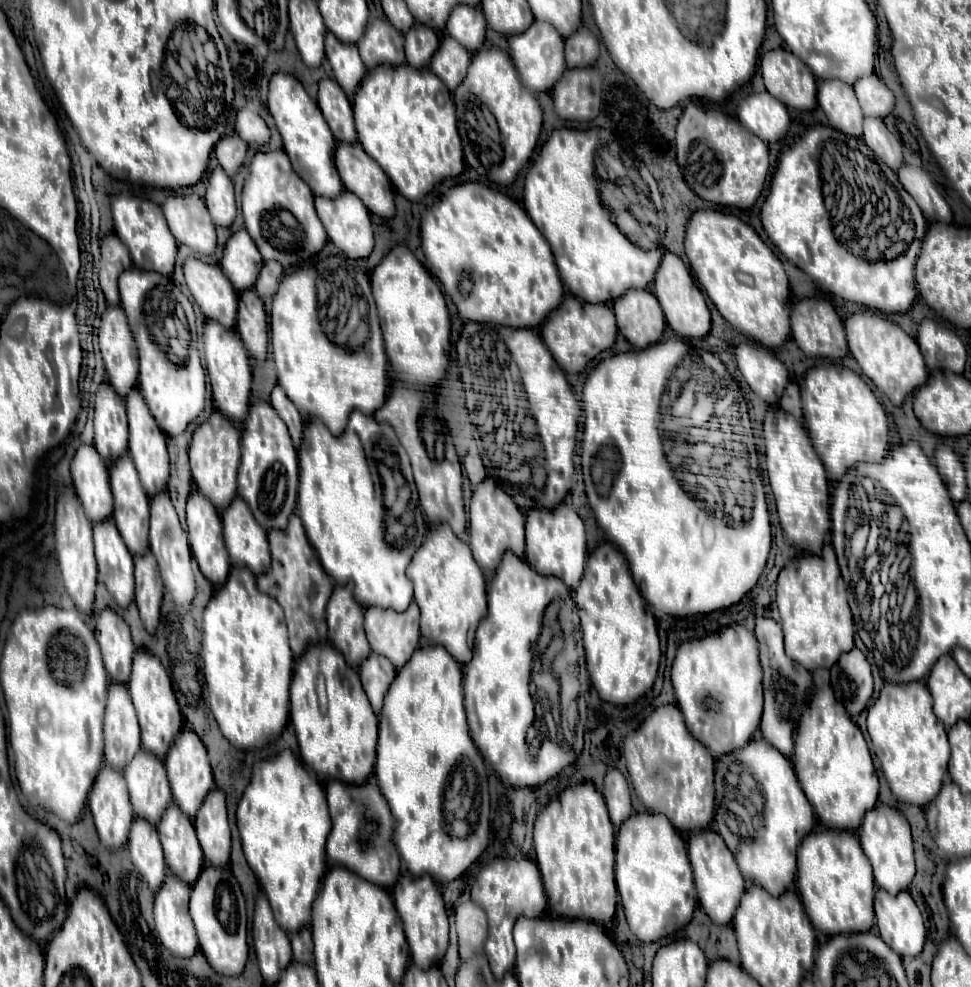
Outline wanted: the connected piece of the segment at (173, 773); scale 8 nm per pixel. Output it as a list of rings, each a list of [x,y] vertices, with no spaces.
[[[183,730],[181,736],[177,736],[177,740],[173,742],[173,748],[169,748],[169,756],[165,756],[165,768],[167,768],[167,778],[171,784],[173,802],[181,808],[181,812],[185,812],[185,816],[193,818],[199,806],[203,804],[205,796],[215,788],[207,750],[195,732]]]

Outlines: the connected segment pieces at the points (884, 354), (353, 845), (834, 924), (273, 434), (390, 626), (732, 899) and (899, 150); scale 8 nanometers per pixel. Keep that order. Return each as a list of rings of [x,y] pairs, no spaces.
[[[859,312],[845,320],[845,332],[849,342],[849,352],[861,366],[863,374],[895,404],[901,406],[905,396],[913,390],[921,388],[921,384],[927,382],[929,370],[925,366],[925,360],[921,356],[921,350],[917,348],[917,342],[903,332],[901,326],[883,320],[879,314],[871,312]]]
[[[375,776],[365,780],[361,786],[349,786],[345,782],[331,780],[327,784],[327,800],[333,820],[333,828],[327,840],[327,858],[337,866],[345,866],[351,872],[357,872],[357,876],[369,880],[371,884],[377,884],[385,890],[391,888],[397,882],[401,860],[391,842],[393,816],[385,804],[385,798],[381,796]]]
[[[817,830],[805,836],[797,852],[797,888],[811,924],[827,936],[869,932],[875,924],[873,872],[851,832]]]
[[[257,402],[249,408],[241,434],[241,464],[237,472],[237,494],[247,502],[255,520],[265,530],[285,530],[289,516],[297,506],[299,466],[297,450],[289,432],[269,402]]]
[[[411,602],[401,614],[395,614],[393,610],[367,608],[365,632],[371,650],[385,656],[399,670],[419,648],[419,608],[415,602]]]
[[[703,830],[689,836],[689,860],[693,866],[695,888],[697,888],[697,896],[703,912],[715,924],[729,926],[733,920],[733,912],[737,910],[737,904],[745,892],[745,880],[737,868],[737,862],[733,860],[731,850],[725,846],[725,842],[717,832]]]
[[[865,118],[863,140],[879,160],[897,172],[897,168],[903,164],[903,144],[887,130],[881,118]]]

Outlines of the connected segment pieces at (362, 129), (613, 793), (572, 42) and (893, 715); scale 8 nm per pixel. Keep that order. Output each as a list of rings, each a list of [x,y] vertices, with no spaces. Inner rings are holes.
[[[407,64],[397,68],[377,66],[365,74],[355,94],[357,142],[381,164],[397,192],[409,202],[425,198],[433,186],[463,172],[463,148],[457,132],[455,104],[449,90],[433,72],[415,70]]]
[[[617,768],[607,772],[603,784],[603,796],[607,802],[611,822],[615,824],[615,828],[619,828],[631,816],[631,794],[625,776]]]
[[[581,26],[573,36],[569,36],[565,40],[565,62],[567,62],[567,68],[593,66],[597,56],[599,56],[599,42],[587,28]]]
[[[923,682],[887,684],[867,716],[873,752],[881,764],[887,784],[899,802],[925,808],[941,790],[949,762],[945,726],[933,714],[933,698]]]

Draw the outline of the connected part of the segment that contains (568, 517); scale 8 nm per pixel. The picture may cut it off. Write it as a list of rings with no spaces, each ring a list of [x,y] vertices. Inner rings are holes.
[[[559,504],[553,512],[545,508],[537,508],[529,512],[527,516],[527,550],[525,550],[525,560],[527,564],[541,572],[543,576],[555,576],[565,582],[569,590],[573,590],[585,570],[585,560],[587,560],[587,544],[585,544],[585,528],[583,520],[577,516],[575,510],[567,508],[565,504]]]

